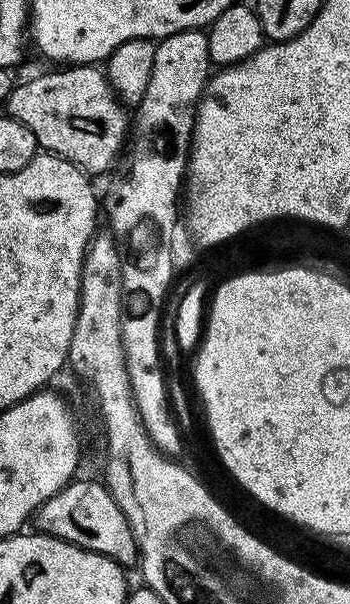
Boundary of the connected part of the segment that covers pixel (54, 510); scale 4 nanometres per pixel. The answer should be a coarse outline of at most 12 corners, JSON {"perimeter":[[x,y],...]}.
{"perimeter":[[101,480],[70,481],[37,528],[123,567],[138,565],[124,511]]}

